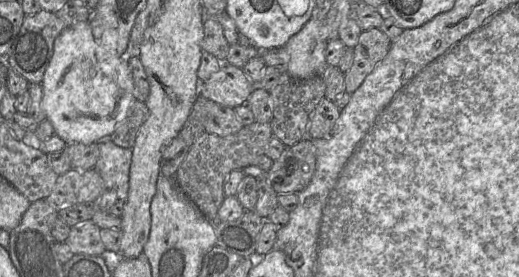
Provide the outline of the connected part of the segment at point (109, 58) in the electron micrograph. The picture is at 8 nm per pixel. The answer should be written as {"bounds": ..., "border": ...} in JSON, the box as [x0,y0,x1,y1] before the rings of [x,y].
{"bounds":[41,21,136,144],"border":[[[89,21],[67,26],[55,39],[53,55],[45,70],[41,86],[41,108],[46,114],[46,119],[52,123],[56,133],[66,144],[91,144],[97,143],[103,137],[109,137],[126,117],[130,105],[136,99],[127,59],[100,44],[93,36]]]}

